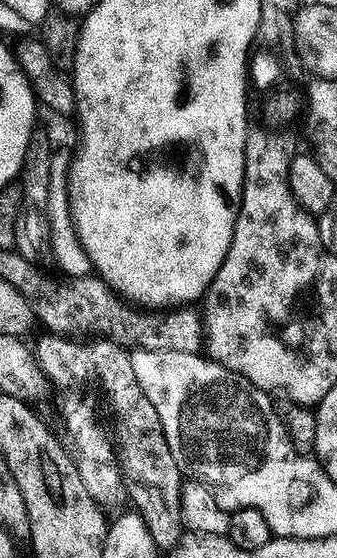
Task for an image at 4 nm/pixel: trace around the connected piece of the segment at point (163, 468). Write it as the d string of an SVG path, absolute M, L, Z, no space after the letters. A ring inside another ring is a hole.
M47 332L47 340L37 338L35 344L41 347L41 357L37 362L48 381L54 378L53 372L62 375L65 366L75 376L82 378L83 374L88 374L89 381L97 381L100 391L109 394L113 418L113 447L119 468L123 470L122 477L145 485L159 486L169 507L180 511L183 477L170 447L167 446L159 414L156 413L155 406L148 401L135 377L128 349L104 338L87 340L87 348L79 348L79 340L71 346L71 338L50 332Z

